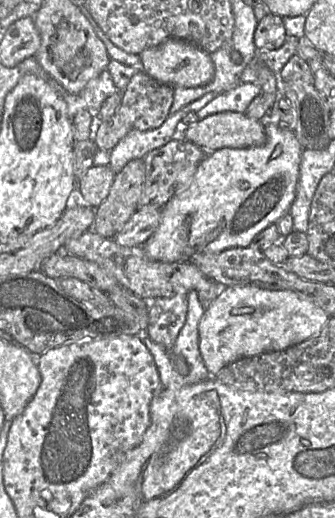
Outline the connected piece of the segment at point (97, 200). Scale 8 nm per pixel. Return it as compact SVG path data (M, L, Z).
M93 165L77 180L77 188L83 204L98 207L108 196L115 174L109 165Z

